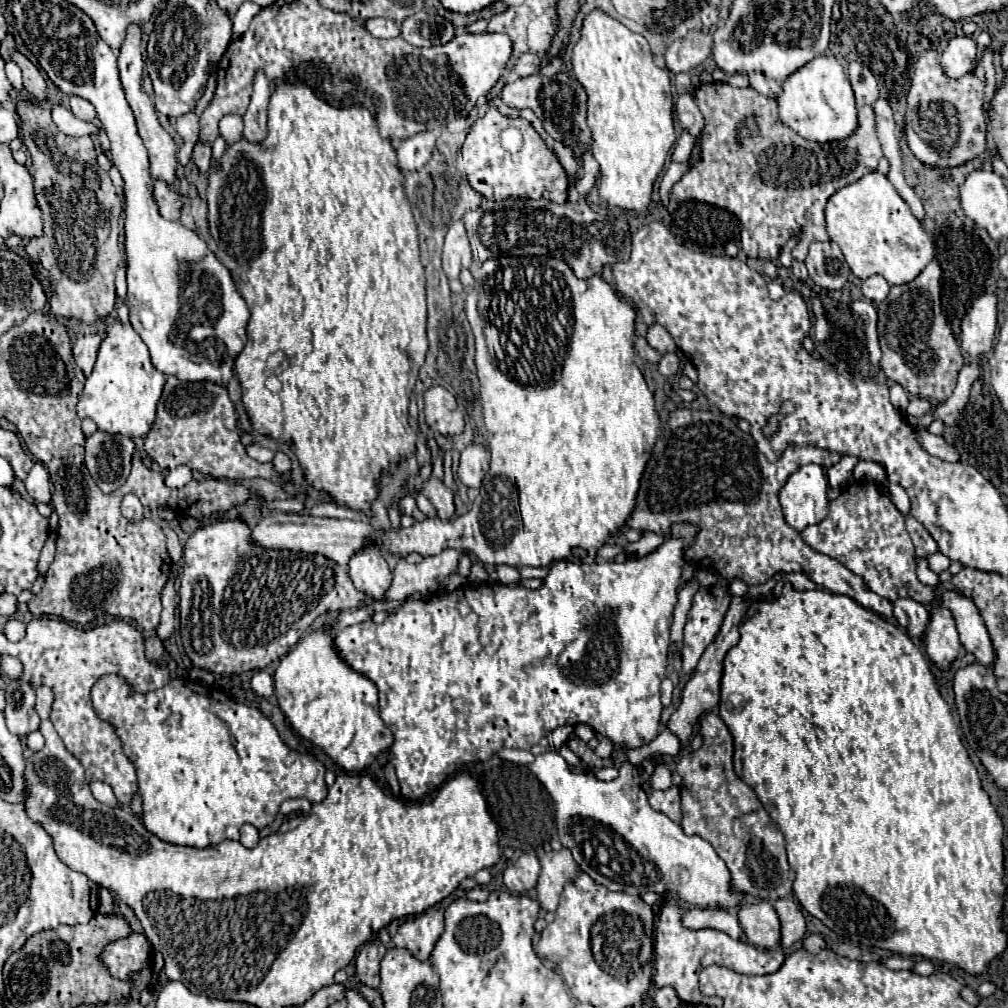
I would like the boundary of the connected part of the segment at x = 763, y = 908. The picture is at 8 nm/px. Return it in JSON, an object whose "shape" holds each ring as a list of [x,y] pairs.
{"shape":[[[769,902],[743,904],[739,906],[739,924],[747,940],[759,948],[777,948],[779,946],[779,918],[775,908]]]}

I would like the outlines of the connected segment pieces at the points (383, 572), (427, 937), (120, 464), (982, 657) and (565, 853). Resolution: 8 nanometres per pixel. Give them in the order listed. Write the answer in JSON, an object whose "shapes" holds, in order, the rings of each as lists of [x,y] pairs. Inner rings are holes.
{"shapes":[[[[375,540],[351,556],[349,576],[357,590],[373,596],[375,600],[383,598],[383,592],[391,584],[391,570]]],[[[431,908],[421,916],[407,918],[393,936],[393,944],[397,948],[409,950],[417,960],[425,962],[441,932],[443,932],[443,912]]],[[[97,430],[91,438],[87,438],[85,466],[105,494],[115,492],[127,480],[133,452],[135,444],[127,436],[107,436]]],[[[945,590],[941,594],[941,606],[951,612],[963,648],[971,652],[983,666],[991,666],[995,660],[995,652],[991,648],[987,628],[973,600],[955,590]]],[[[561,848],[559,852],[547,852],[541,858],[541,874],[537,882],[537,900],[543,910],[555,912],[559,904],[559,896],[563,886],[573,880],[577,874],[577,864],[571,856],[569,848]]]]}

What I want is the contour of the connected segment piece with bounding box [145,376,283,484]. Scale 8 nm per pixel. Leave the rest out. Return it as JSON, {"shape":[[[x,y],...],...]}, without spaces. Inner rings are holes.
{"shape":[[[169,376],[163,388],[163,396],[157,406],[157,420],[151,432],[145,438],[145,452],[161,466],[161,468],[175,468],[181,464],[191,466],[191,470],[209,474],[213,478],[227,478],[227,480],[241,480],[241,478],[267,478],[271,482],[281,484],[283,476],[277,476],[271,464],[259,464],[251,456],[247,456],[237,430],[237,418],[233,402],[229,400],[229,392],[221,384],[213,382],[183,382],[175,376]]]}

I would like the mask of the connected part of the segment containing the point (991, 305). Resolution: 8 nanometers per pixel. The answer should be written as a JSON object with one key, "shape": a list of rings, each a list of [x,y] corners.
{"shape":[[[997,294],[979,296],[961,322],[961,348],[971,358],[979,358],[993,348],[997,330]]]}

